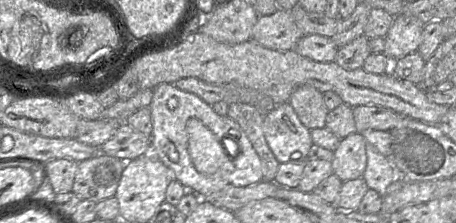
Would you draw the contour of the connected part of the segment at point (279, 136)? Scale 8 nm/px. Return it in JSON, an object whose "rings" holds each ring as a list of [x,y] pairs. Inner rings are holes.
{"rings":[[[289,102],[277,105],[264,116],[263,132],[266,142],[282,163],[306,164],[313,145],[311,130],[299,119]]]}

